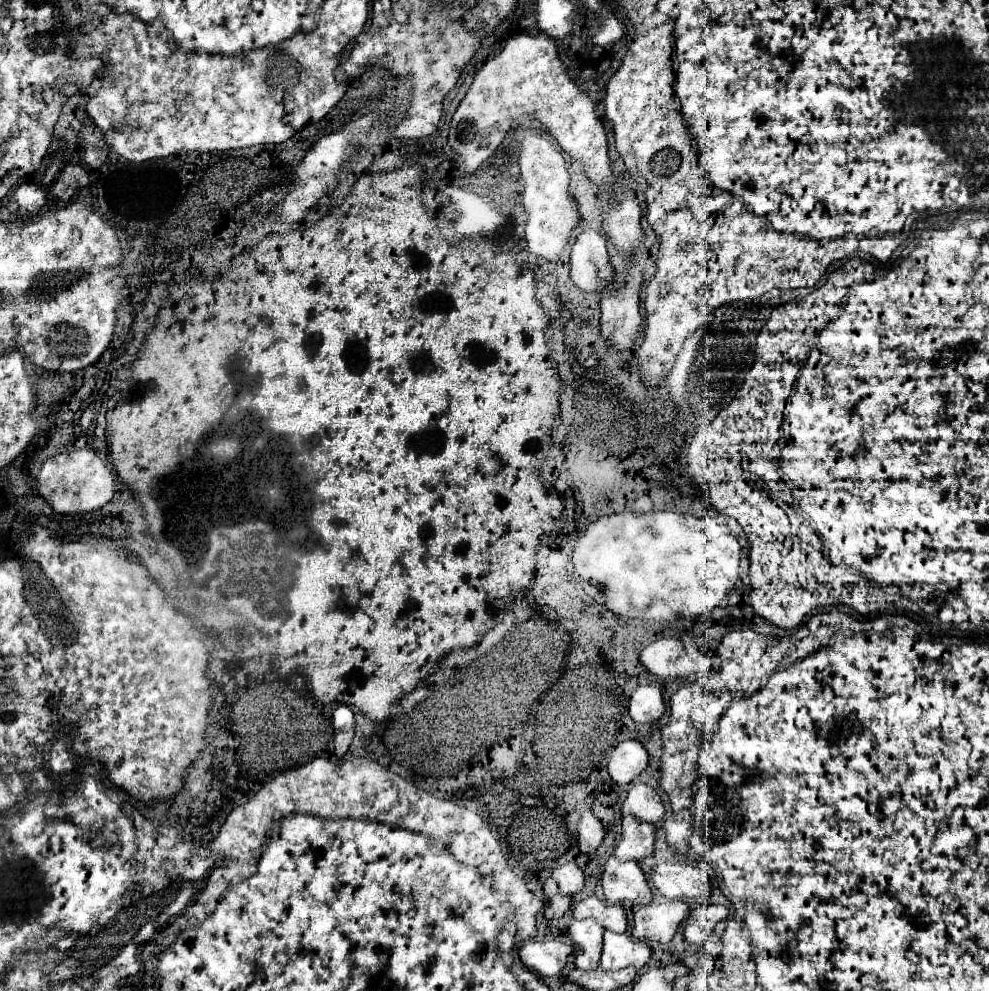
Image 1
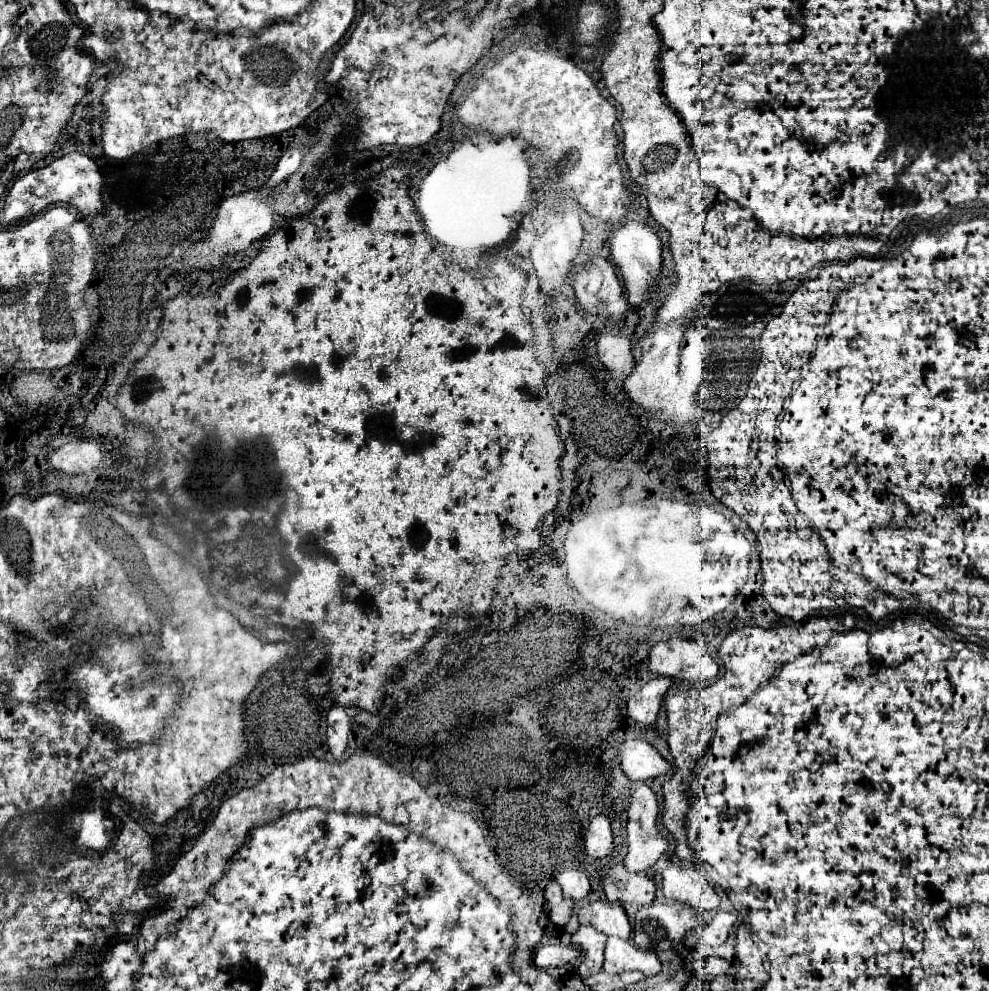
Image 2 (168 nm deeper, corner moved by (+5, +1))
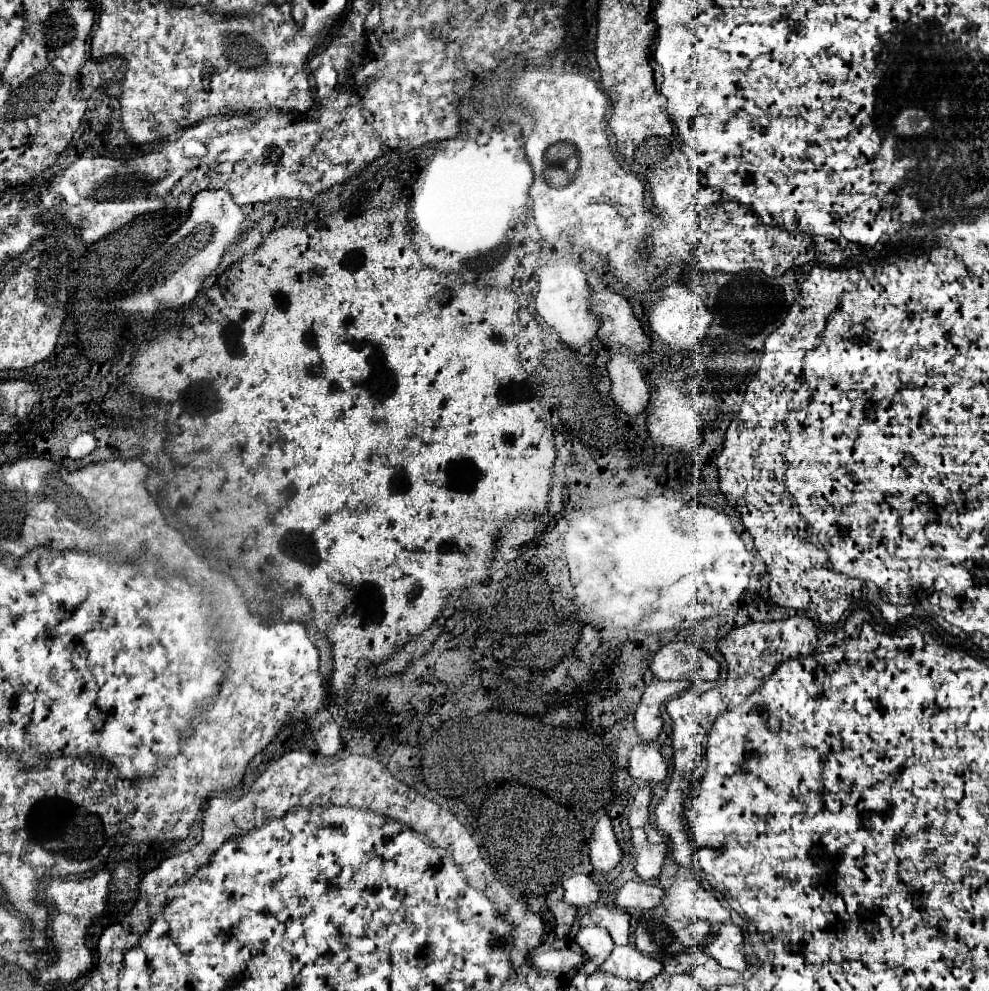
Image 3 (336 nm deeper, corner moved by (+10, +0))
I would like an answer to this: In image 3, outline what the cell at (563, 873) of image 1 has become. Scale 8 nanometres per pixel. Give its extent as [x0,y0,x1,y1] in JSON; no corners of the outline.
[563,874,601,906]

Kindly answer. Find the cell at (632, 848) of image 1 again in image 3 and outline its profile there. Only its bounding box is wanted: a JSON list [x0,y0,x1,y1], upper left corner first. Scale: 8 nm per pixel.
[633,830,667,880]

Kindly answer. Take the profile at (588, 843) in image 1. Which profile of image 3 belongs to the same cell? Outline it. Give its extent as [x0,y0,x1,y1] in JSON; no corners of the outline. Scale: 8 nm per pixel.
[589,816,623,872]

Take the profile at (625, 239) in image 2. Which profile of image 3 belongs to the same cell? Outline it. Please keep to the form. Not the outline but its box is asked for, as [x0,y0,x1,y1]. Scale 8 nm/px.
[645,284,713,352]

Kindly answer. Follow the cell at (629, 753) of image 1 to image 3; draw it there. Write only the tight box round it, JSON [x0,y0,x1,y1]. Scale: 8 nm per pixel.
[629,744,667,782]

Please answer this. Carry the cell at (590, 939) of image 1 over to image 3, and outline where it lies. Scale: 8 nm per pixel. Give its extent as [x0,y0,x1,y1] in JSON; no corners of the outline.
[575,926,615,974]

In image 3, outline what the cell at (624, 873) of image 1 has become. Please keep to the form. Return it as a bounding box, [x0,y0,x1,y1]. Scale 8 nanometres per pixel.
[615,882,663,910]

